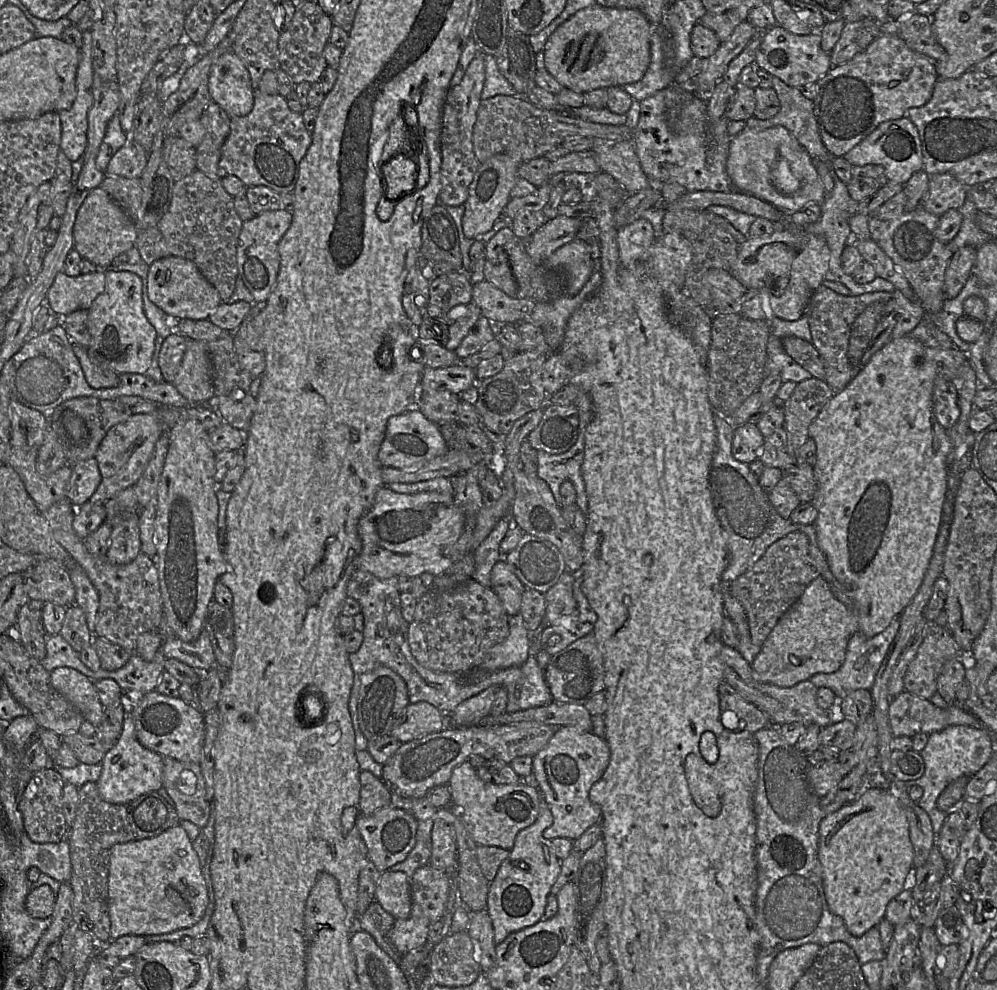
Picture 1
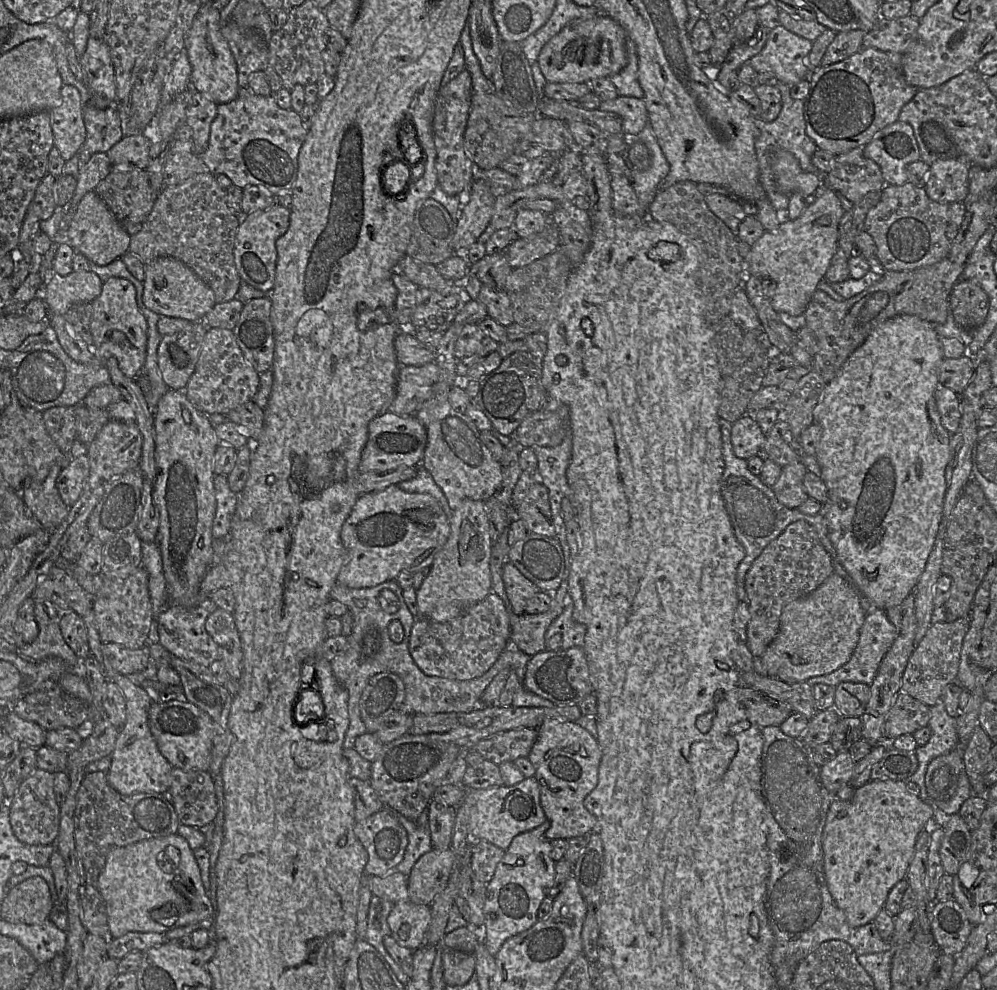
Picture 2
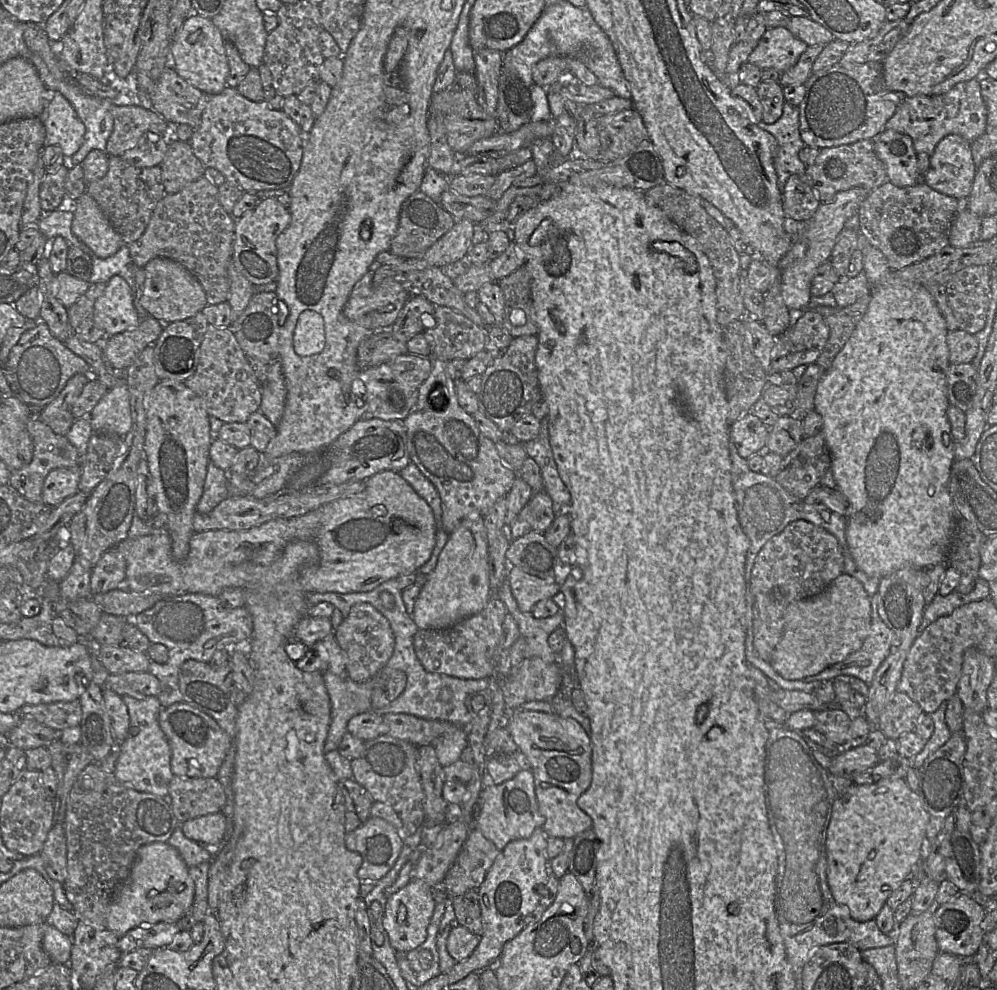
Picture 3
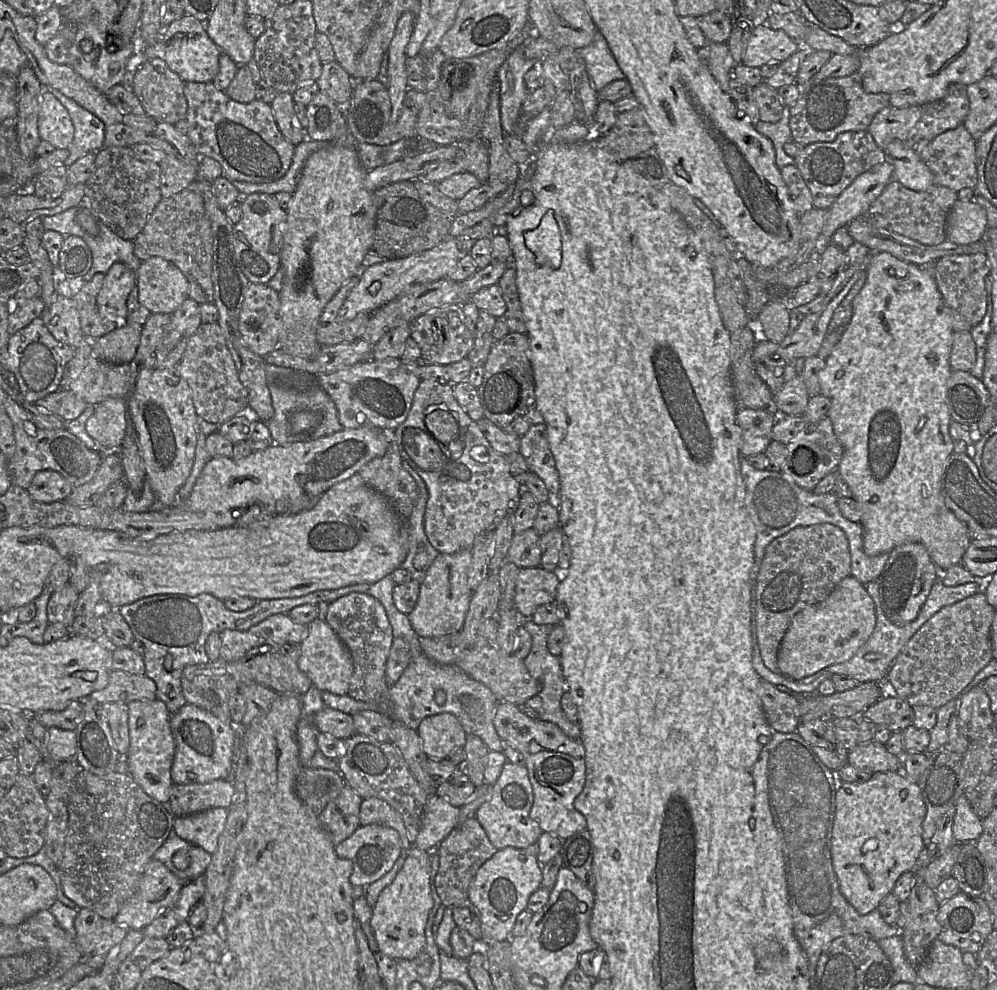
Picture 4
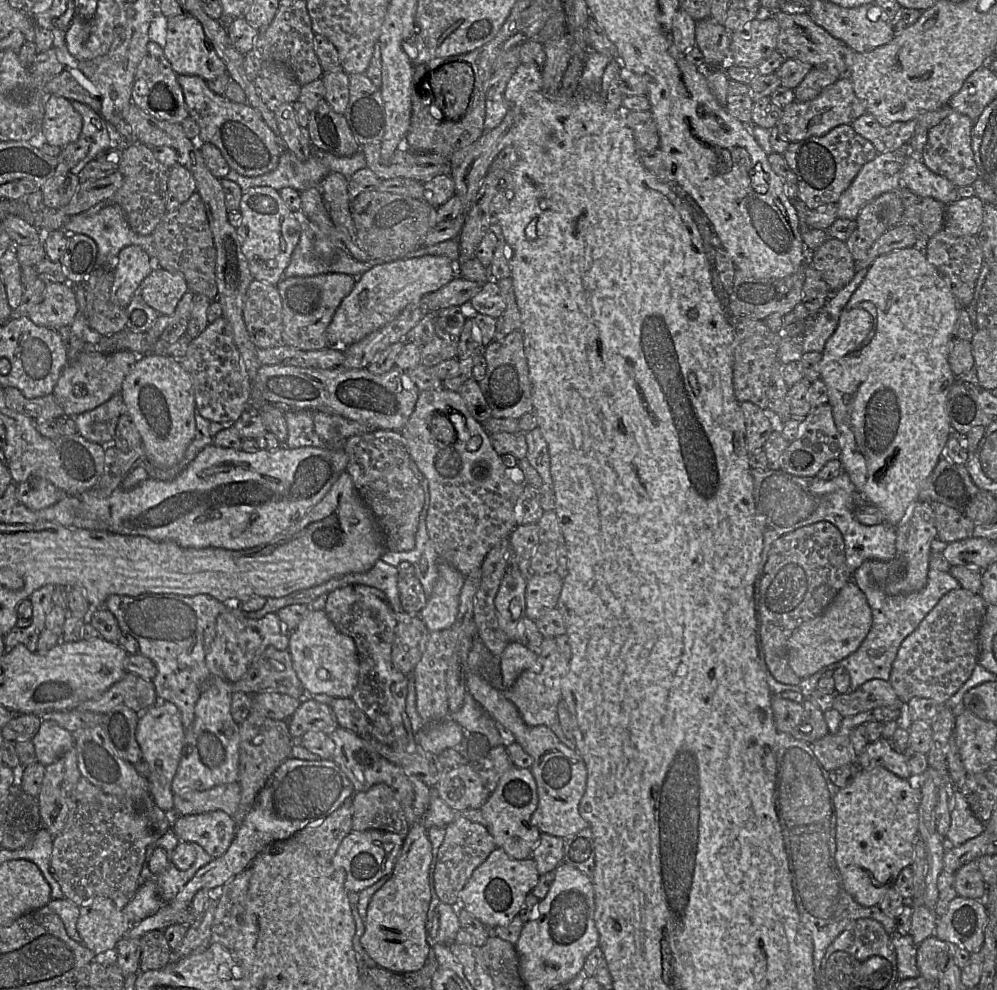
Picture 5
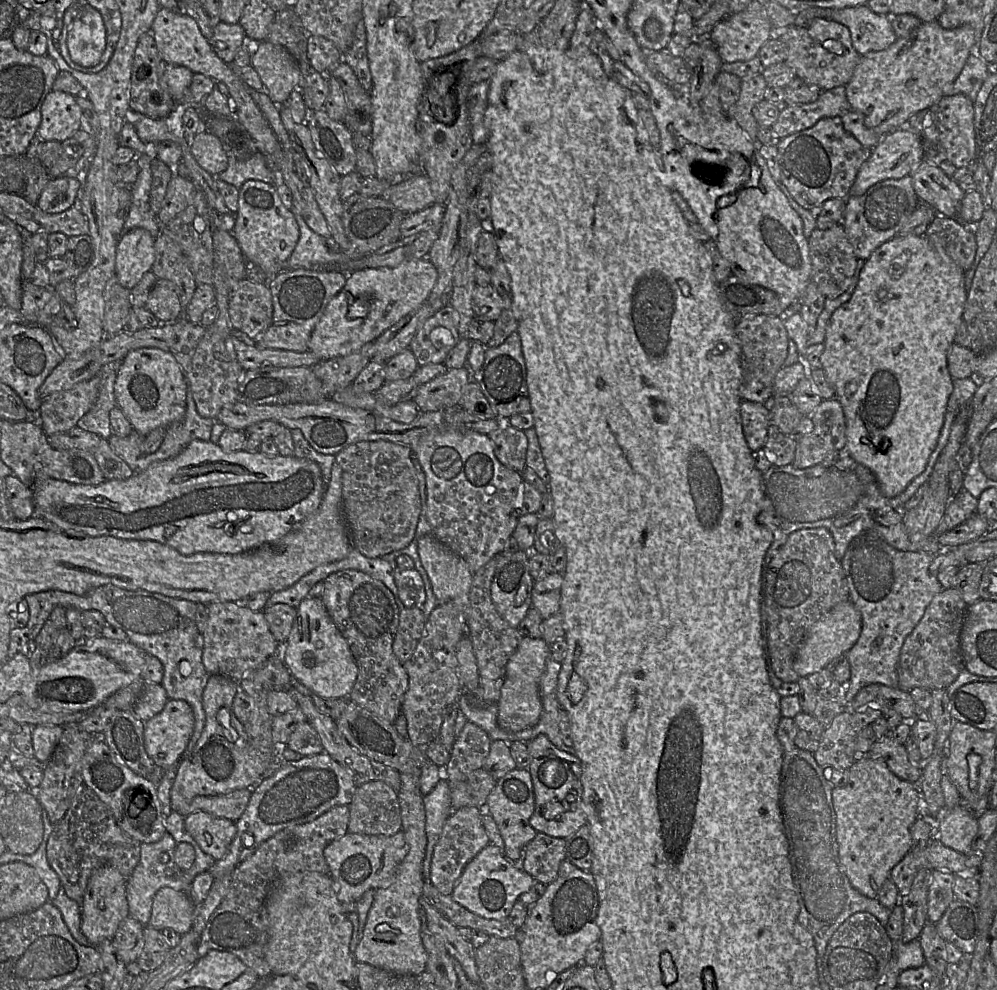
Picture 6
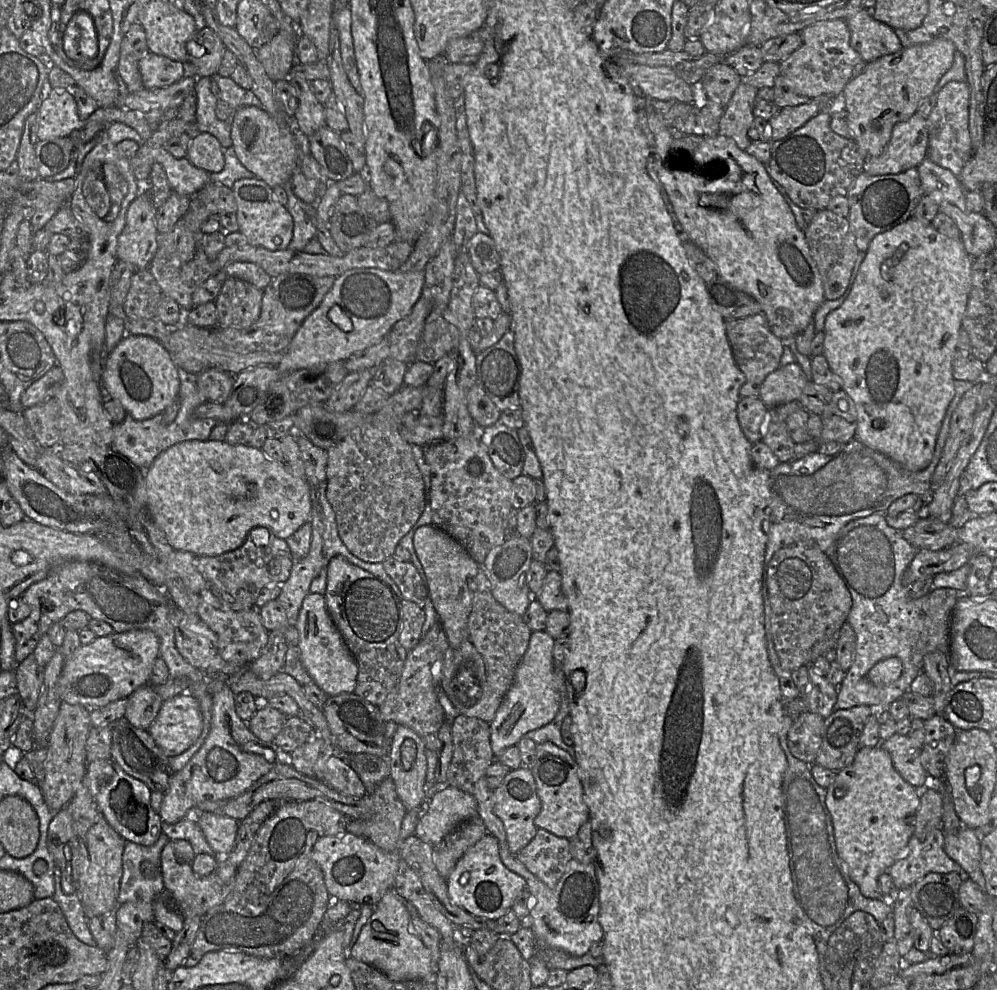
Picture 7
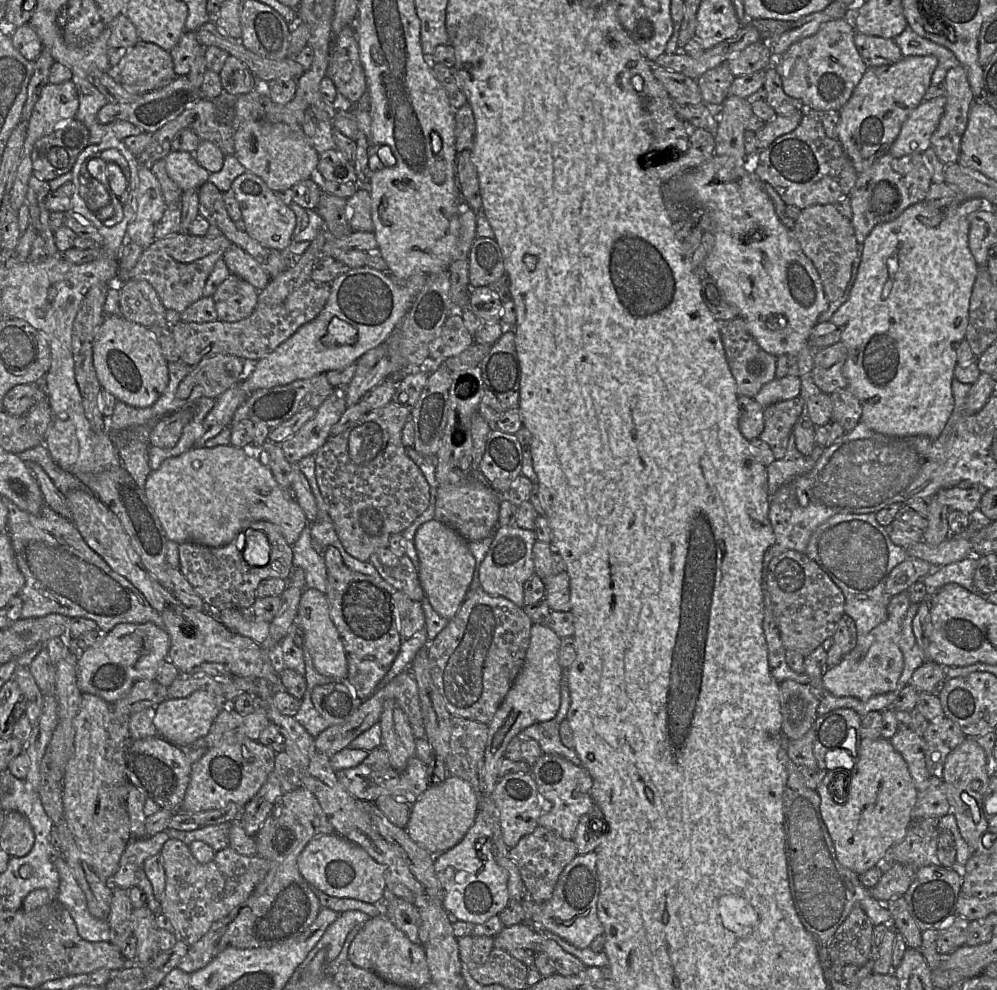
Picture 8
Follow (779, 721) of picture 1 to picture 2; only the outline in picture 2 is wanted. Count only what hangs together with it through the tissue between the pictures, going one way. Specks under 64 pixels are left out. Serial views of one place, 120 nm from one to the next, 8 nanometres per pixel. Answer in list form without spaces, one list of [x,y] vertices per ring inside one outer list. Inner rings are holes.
[[[756,671],[740,673],[743,685],[763,692],[768,696],[787,704],[793,713],[799,713],[811,719],[816,713],[813,687],[806,681],[788,684],[776,678],[762,676]]]

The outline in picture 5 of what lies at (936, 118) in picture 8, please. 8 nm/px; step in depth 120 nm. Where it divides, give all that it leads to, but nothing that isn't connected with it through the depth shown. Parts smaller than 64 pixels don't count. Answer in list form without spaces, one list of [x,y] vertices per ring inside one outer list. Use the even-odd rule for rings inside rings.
[[[908,148],[878,153],[872,161],[866,163],[836,203],[837,218],[855,220],[861,209],[870,201],[886,192],[898,190],[901,187],[901,174],[908,153]]]

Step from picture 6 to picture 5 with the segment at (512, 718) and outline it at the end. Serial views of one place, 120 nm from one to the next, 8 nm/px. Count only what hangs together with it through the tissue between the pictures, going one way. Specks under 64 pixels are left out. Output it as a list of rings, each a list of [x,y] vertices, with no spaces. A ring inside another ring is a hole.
[[[519,641],[510,642],[505,648],[501,655],[500,668],[503,690],[510,689],[525,670],[531,669],[535,673],[541,671],[538,653],[531,651]]]

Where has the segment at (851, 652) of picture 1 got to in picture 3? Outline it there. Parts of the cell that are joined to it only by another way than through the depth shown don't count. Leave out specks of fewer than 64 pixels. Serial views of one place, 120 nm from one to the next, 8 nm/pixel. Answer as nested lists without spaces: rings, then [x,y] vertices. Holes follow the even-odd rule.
[[[879,592],[871,596],[871,628],[862,647],[811,678],[803,678],[805,682],[833,680],[839,675],[854,676],[869,685],[877,669],[889,656],[891,647],[896,641],[895,633],[883,622],[878,612]]]

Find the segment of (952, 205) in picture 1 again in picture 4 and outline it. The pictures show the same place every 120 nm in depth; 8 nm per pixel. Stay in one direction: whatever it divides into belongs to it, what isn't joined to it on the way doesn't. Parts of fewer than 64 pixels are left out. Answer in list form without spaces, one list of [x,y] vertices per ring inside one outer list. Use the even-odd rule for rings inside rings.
[[[964,124],[931,140],[926,164],[933,175],[934,185],[955,192],[963,188],[974,189],[978,179],[975,151],[975,140]]]

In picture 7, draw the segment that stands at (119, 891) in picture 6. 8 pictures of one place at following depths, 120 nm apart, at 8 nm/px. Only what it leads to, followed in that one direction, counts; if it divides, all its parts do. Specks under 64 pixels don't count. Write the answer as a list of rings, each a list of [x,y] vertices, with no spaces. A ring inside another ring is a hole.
[[[84,782],[80,783],[66,808],[72,813],[73,827],[79,841],[77,894],[84,914],[90,920],[115,910],[119,905],[126,841],[109,825]]]

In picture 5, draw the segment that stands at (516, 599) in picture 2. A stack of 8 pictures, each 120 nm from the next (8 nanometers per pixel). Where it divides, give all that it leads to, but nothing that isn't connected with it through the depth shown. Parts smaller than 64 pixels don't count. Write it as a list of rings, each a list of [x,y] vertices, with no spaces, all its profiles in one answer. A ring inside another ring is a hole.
[[[556,571],[544,575],[527,573],[526,616],[535,621],[556,608],[561,588],[562,578]]]

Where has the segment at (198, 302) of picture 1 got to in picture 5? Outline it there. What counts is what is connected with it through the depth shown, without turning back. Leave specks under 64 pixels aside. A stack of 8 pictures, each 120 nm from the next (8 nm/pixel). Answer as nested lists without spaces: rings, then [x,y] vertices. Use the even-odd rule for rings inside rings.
[[[155,266],[142,281],[139,294],[160,315],[171,315],[188,290],[182,273]]]

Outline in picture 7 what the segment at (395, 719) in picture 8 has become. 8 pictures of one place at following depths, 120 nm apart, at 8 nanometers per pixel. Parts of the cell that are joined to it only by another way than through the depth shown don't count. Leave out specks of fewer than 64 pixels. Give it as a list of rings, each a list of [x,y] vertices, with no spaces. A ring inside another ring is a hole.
[[[398,725],[390,741],[389,769],[406,810],[419,808],[426,798],[425,745],[412,729]]]

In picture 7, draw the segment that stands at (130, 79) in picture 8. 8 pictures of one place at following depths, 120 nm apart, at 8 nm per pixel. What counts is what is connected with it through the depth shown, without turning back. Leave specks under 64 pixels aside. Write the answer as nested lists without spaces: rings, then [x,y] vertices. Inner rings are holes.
[[[148,51],[139,61],[139,71],[145,89],[169,86],[185,76],[185,64]]]

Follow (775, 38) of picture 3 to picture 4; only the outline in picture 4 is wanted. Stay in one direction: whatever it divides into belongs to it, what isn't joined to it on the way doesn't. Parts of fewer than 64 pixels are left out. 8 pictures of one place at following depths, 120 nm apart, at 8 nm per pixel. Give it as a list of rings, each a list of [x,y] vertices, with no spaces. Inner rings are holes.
[[[767,24],[755,27],[748,39],[741,63],[758,67],[770,62],[783,62],[802,45],[784,31],[770,28]]]

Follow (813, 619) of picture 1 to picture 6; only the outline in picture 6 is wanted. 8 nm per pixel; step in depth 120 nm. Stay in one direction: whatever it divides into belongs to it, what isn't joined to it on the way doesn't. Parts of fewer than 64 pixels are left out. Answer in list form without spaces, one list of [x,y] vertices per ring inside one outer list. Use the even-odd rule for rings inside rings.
[[[849,600],[835,605],[815,622],[806,634],[796,654],[793,668],[800,677],[808,677],[824,669],[832,660],[838,657],[845,657],[845,653],[857,642],[862,628],[862,616],[854,604]]]

